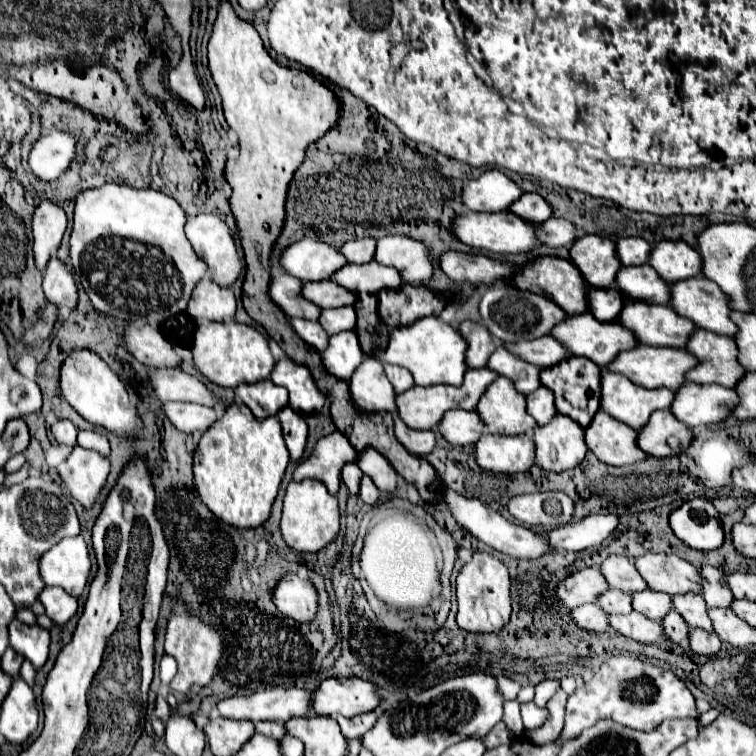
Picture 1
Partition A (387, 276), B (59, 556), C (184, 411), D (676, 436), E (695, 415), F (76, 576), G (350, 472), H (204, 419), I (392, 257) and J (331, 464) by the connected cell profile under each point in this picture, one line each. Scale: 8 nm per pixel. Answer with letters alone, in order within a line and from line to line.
A
B F
C H
D
E
G
I
J

